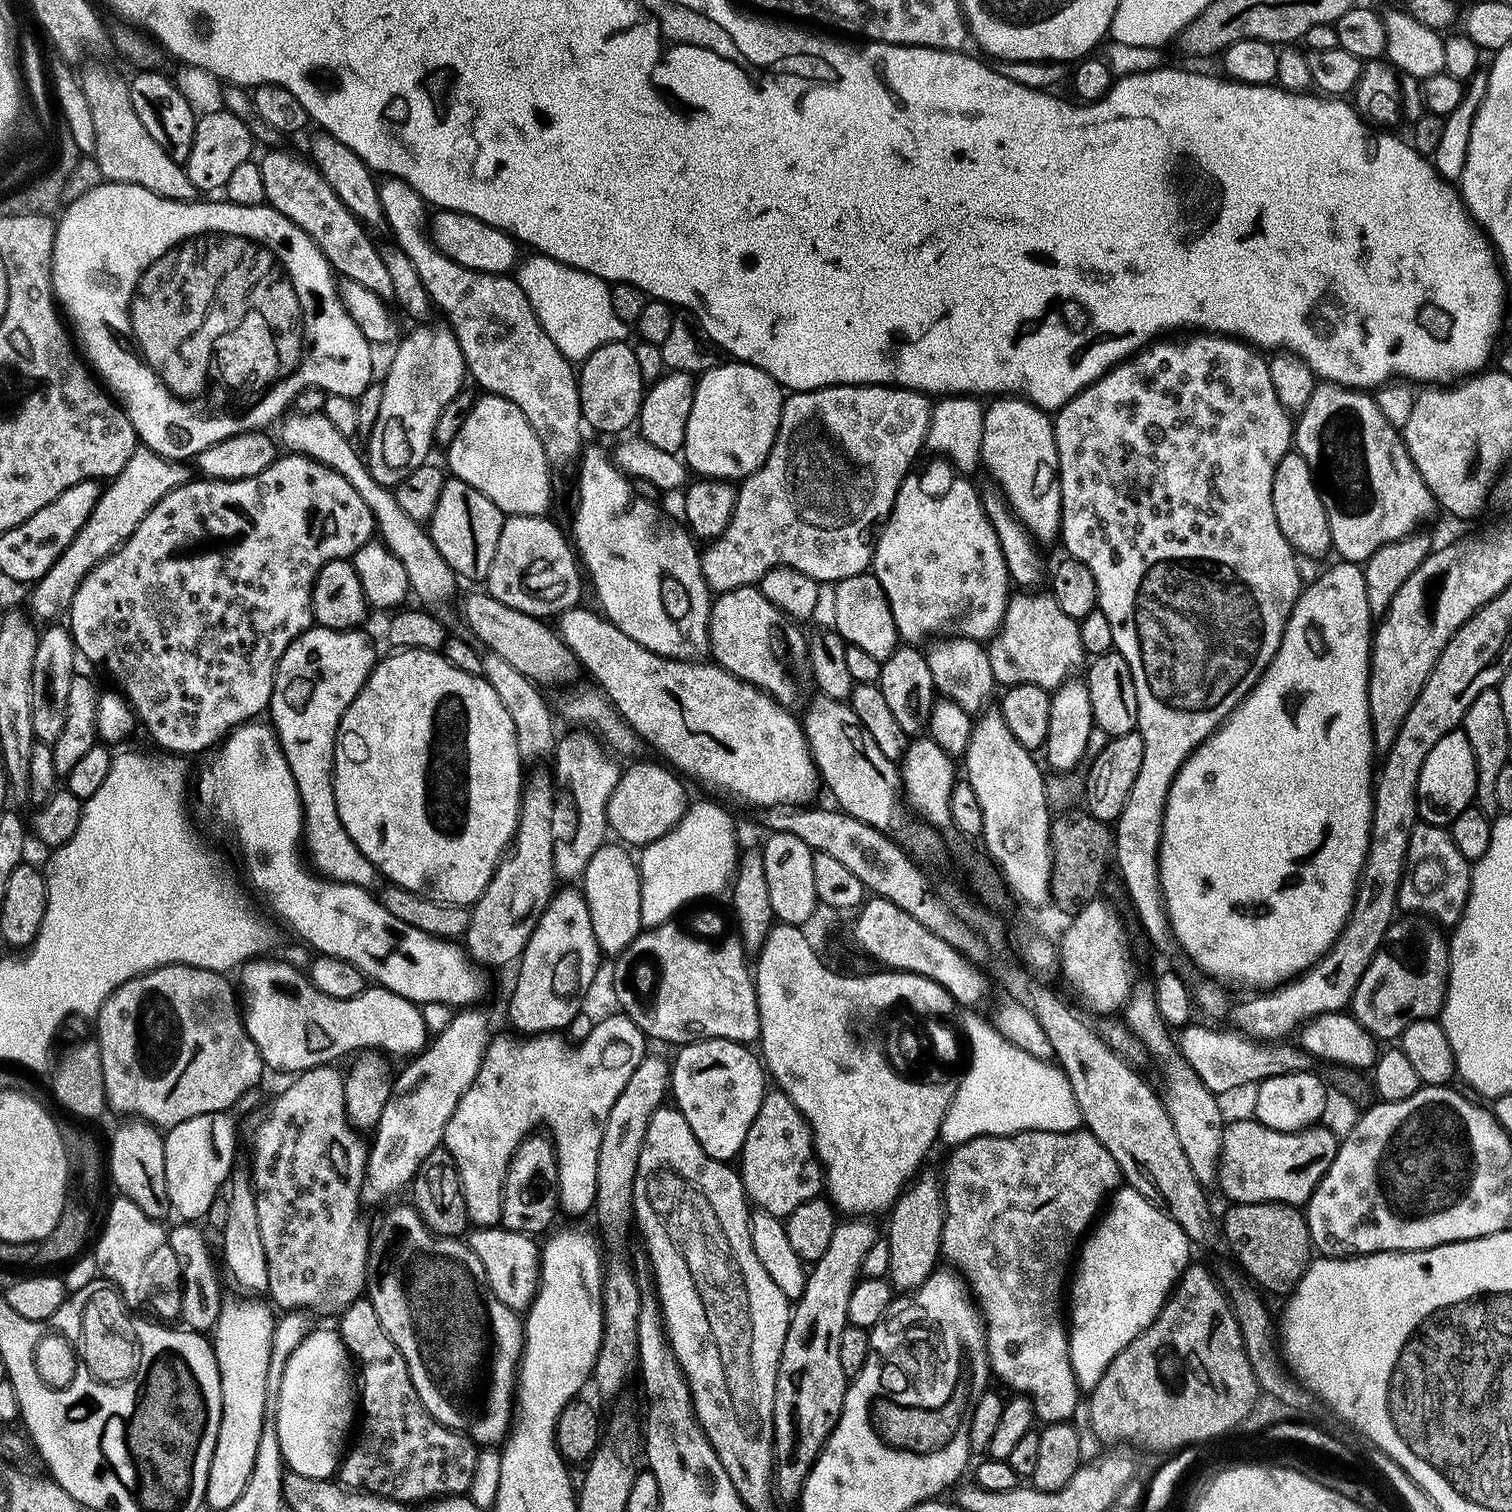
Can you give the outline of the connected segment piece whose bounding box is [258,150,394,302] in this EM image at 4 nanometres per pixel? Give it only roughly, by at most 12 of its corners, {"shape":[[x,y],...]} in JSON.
{"shape":[[258,160],[267,207],[343,279],[394,296],[369,229],[311,163]]}

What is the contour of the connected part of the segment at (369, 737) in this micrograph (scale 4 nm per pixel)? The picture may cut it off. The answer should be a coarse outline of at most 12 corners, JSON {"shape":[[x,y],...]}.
{"shape":[[396,650],[336,735],[340,825],[395,887],[486,890],[520,821],[483,675]]}

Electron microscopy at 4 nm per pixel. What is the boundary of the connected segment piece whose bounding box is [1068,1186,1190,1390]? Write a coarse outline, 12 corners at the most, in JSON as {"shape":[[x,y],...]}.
{"shape":[[1121,1187],[1079,1249],[1068,1353],[1091,1390],[1154,1322],[1188,1236]]}

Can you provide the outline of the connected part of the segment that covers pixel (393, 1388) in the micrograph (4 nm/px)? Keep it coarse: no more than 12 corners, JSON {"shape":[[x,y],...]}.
{"shape":[[371,1299],[338,1331],[358,1369],[349,1490],[462,1496],[478,1448],[422,1406]]}

